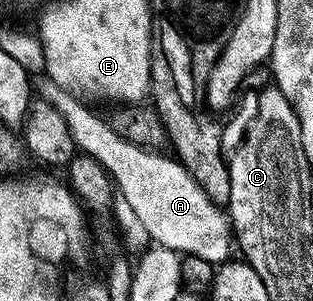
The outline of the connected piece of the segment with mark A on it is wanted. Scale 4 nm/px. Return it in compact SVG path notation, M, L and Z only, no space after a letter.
M47 77L41 79L40 84L39 82L35 84L35 94L46 100L60 114L62 121L66 121L77 148L83 154L94 157L108 171L115 190L126 197L135 215L143 222L153 244L170 249L181 256L193 255L213 265L229 262L231 255L228 254L234 251L234 232L225 208L210 201L210 197L202 193L202 185L198 185L198 181L194 181L194 177L186 173L186 169L176 158L171 154L159 155L161 153L159 150L139 147L137 143L126 141L126 137L119 135L105 116L103 119L102 116L95 115L86 104L79 103L84 101L77 98L73 92L62 89L53 79Z

